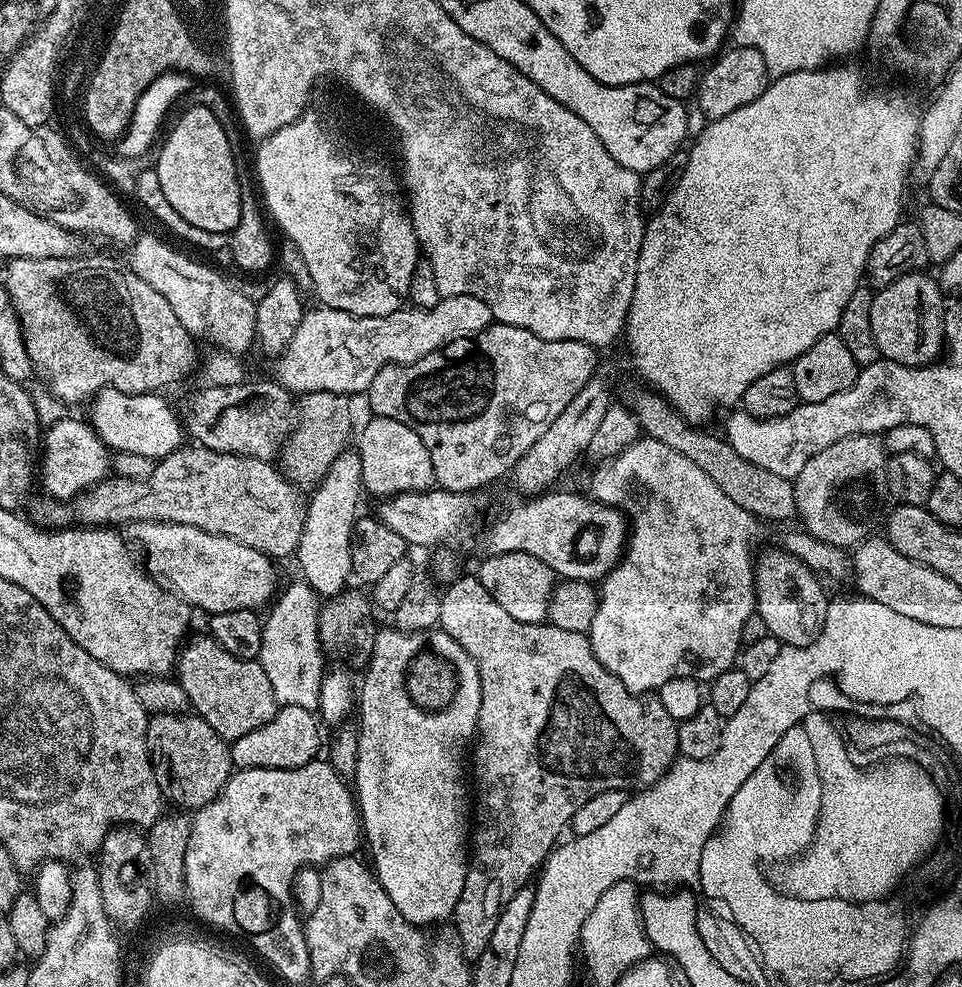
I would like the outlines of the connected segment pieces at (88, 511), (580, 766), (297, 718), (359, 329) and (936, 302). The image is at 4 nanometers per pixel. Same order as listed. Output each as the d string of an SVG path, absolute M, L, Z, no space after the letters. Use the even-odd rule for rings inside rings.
M181 446L173 450L169 456L162 456L156 461L154 472L144 481L113 475L97 482L93 488L81 492L75 500L33 499L30 519L33 524L45 530L59 530L72 525L80 526L131 526L147 520L170 522L182 526L198 526L198 530L206 530L210 534L222 534L226 538L234 538L242 542L242 546L250 546L266 555L279 558L291 557L295 553L298 542L302 538L302 526L306 522L306 496L285 477L275 463L259 460L257 456L235 456L218 450L210 450L199 446Z
M457 575L448 585L440 597L439 627L474 658L482 686L478 735L470 756L470 776L476 779L470 863L454 913L464 957L474 962L490 943L498 914L557 847L578 806L611 788L627 789L627 784L639 776L639 787L649 788L676 763L678 722L664 708L644 708L643 699L622 686L619 678L598 662L585 633L558 630L547 622L527 624L510 618L475 575Z
M289 704L277 707L274 718L270 718L266 726L258 726L258 730L250 730L250 734L242 734L242 738L231 741L232 763L237 769L290 770L306 766L311 760L317 759L320 728L322 729L322 724L316 712Z
M445 296L438 306L433 308L417 308L405 306L394 314L385 316L355 316L342 310L334 310L323 306L305 311L298 330L294 330L294 338L275 357L276 373L274 379L277 384L288 389L293 394L307 394L310 392L333 392L349 398L355 397L355 392L367 393L370 382L374 382L374 374L382 370L387 364L413 364L431 352L438 352L450 342L477 336L492 323L492 311L482 298L473 296Z
M924 270L907 272L873 295L870 330L874 330L874 342L883 359L918 368L921 364L933 363L945 351L946 296L939 283L928 274Z

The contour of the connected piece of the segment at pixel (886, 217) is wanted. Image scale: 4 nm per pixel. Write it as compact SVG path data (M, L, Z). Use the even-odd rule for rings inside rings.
M825 66L816 69L814 72L791 72L785 76L777 76L769 83L765 92L759 94L758 98L754 98L752 102L747 102L740 109L726 114L725 117L708 122L705 129L702 130L701 136L696 138L691 145L693 148L689 147L687 149L688 165L678 182L678 186L674 186L670 198L666 198L664 205L658 211L651 213L650 219L645 223L642 246L638 254L634 294L630 302L628 319L624 322L622 336L625 341L628 339L628 348L632 351L632 360L636 363L641 378L648 383L646 385L651 386L663 396L691 425L703 425L705 423L703 420L711 414L712 408L728 410L739 405L744 399L746 386L750 386L750 382L762 378L762 374L770 374L770 370L791 365L792 361L798 359L803 352L810 350L810 346L814 346L814 342L818 342L818 338L822 338L827 332L835 332L838 322L842 318L842 310L845 308L846 302L850 302L850 294L854 294L854 290L861 287L862 281L865 279L869 250L874 246L874 242L878 242L878 238L886 238L886 234L890 234L890 230L894 230L894 226L901 223L900 211L904 208L904 187L910 184L912 161L916 159L916 146L920 139L918 108L916 112L915 106L900 92L879 92L876 88L867 88L864 85L863 78L860 77L859 70L856 68L836 67L840 66Z

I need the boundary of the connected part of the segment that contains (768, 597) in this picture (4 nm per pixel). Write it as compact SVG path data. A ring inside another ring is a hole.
M783 547L768 548L754 560L756 570L756 611L755 615L766 621L768 634L781 645L790 648L810 646L818 638L826 622L826 610L830 599L824 593L817 573L807 568L798 557Z

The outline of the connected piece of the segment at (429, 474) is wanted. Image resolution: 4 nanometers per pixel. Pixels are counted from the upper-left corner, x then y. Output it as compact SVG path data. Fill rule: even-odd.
M368 418L360 432L360 441L354 444L354 448L360 454L362 488L367 495L369 492L375 498L387 498L403 492L426 492L436 484L430 450L422 446L422 438L418 438L410 426L394 422L394 418Z

